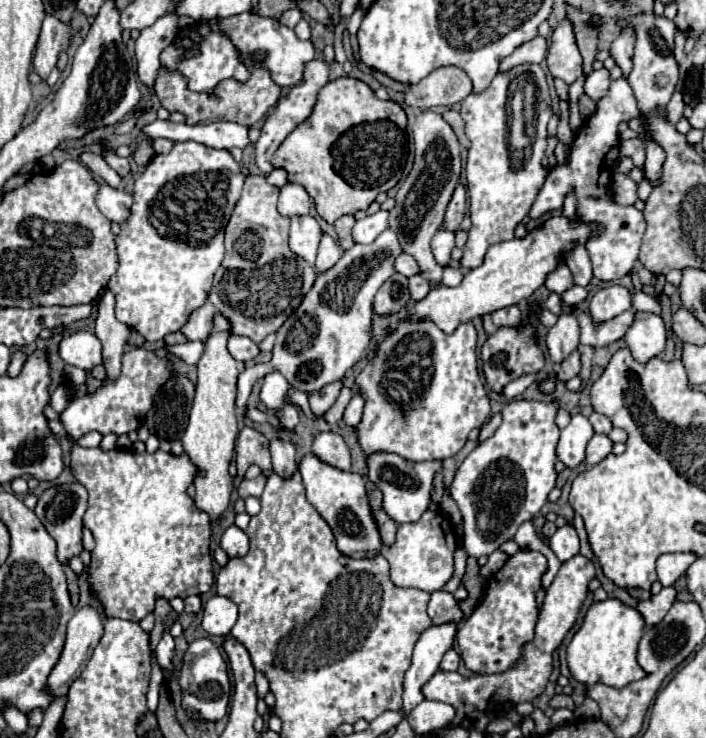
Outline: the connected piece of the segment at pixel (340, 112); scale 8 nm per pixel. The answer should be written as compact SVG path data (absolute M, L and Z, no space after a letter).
M344 76L322 86L312 114L304 122L300 122L280 144L280 148L272 156L272 166L286 170L290 184L304 186L310 198L314 198L318 214L328 224L334 224L344 214L366 210L380 192L388 192L392 186L396 186L404 168L404 156L406 156L404 110L392 100L378 100L374 90L362 80Z

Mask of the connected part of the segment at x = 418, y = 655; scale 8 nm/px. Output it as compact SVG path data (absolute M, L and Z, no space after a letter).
M444 622L444 624L432 624L426 628L414 648L412 666L406 672L404 678L404 706L402 710L408 714L416 704L424 700L422 686L438 672L438 664L442 656L452 648L454 636L456 636L458 622Z

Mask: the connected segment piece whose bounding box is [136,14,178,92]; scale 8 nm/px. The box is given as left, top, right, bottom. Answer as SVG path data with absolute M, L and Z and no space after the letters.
M166 14L154 26L140 30L136 40L136 60L138 60L138 76L140 82L154 92L154 82L160 70L160 52L174 40L178 34L178 16Z

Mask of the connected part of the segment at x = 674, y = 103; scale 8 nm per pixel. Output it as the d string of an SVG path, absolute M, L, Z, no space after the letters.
M674 92L672 100L668 102L668 108L666 108L666 114L668 114L668 122L670 124L676 124L682 116L682 110L684 110L684 100L682 100L682 92Z

